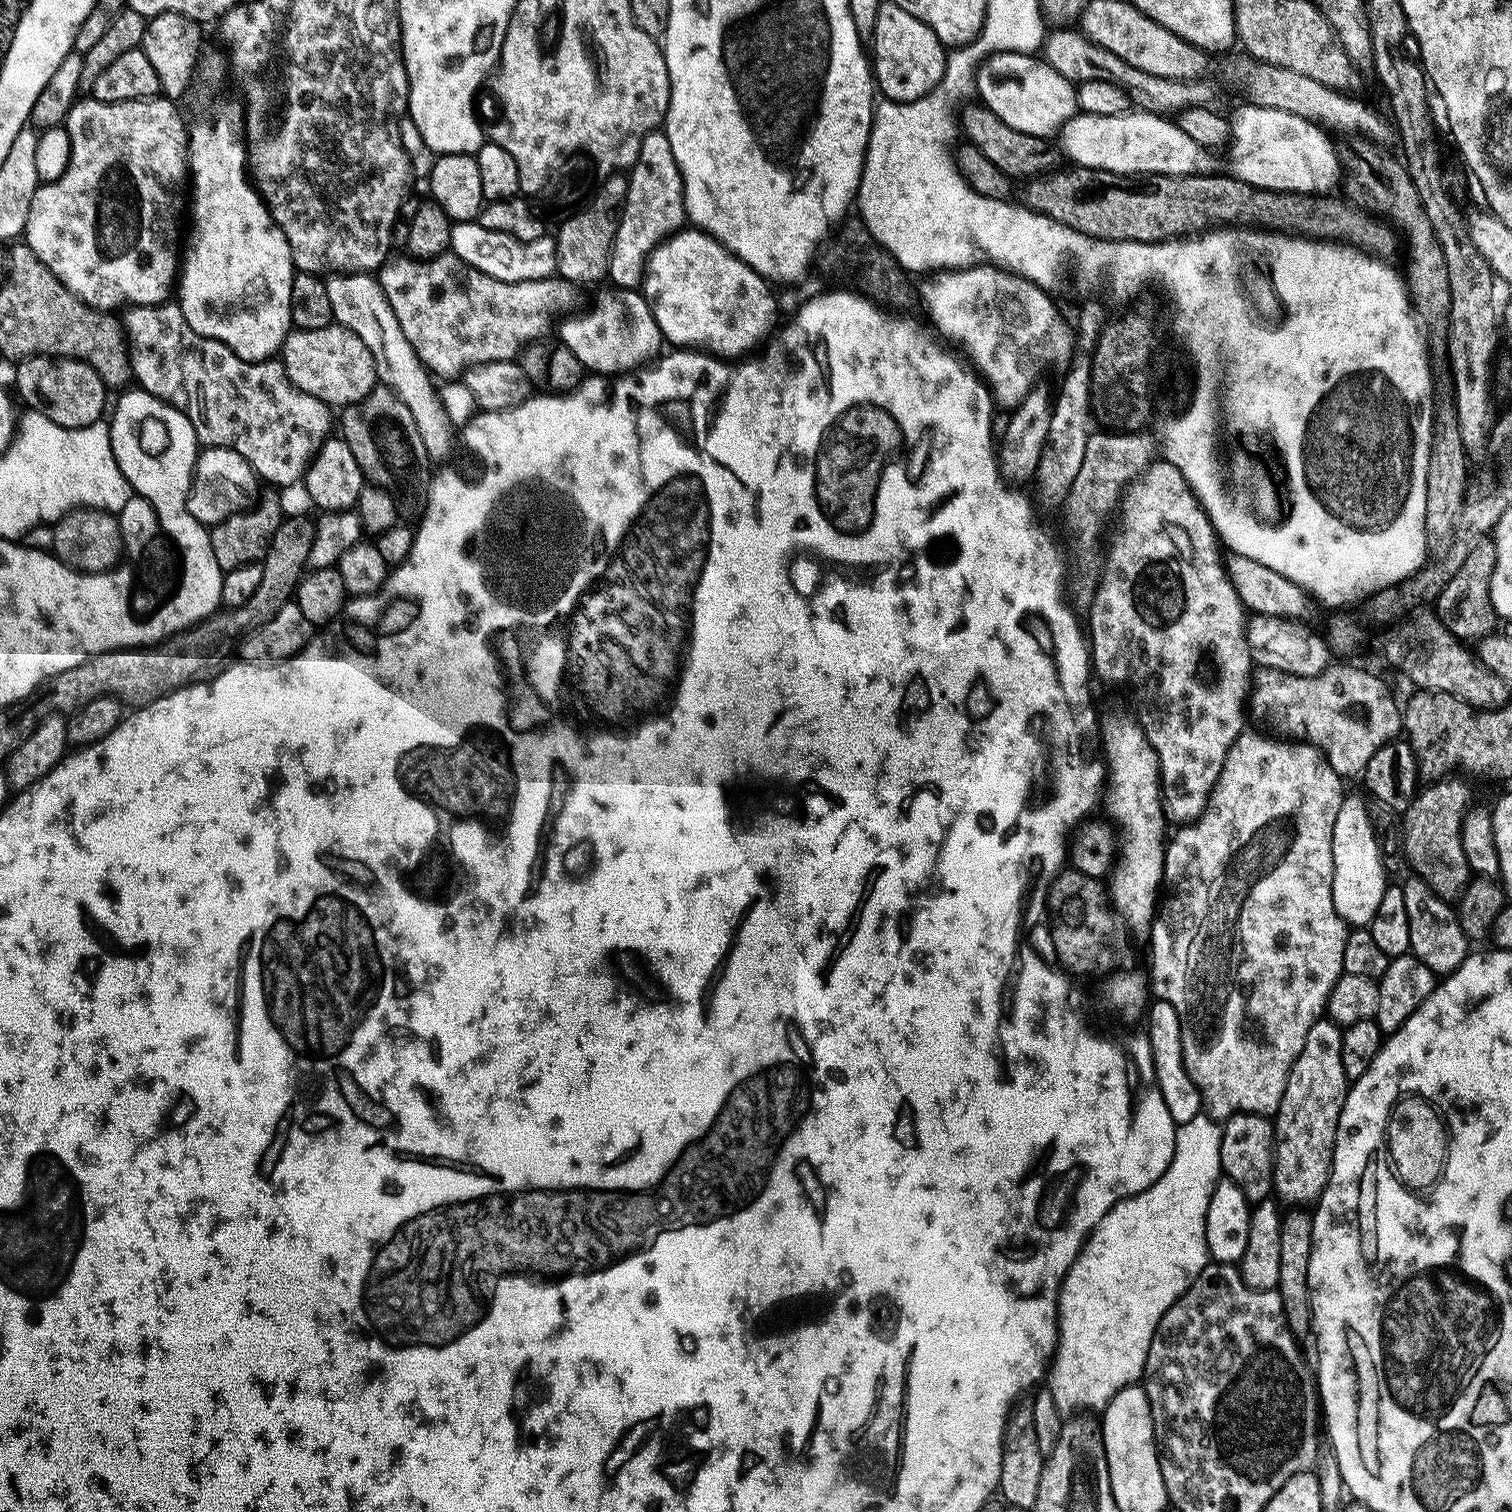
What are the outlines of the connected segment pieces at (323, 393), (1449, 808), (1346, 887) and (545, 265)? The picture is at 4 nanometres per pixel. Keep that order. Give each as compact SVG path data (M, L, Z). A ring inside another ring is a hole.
M335 322L327 324L322 330L289 331L288 337L280 347L278 359L284 365L284 372L290 378L290 382L298 390L318 398L329 406L347 406L358 402L366 398L366 394L370 394L370 390L378 384L378 360L367 339L360 332L351 332Z
M1445 778L1417 791L1412 805L1402 813L1402 852L1411 871L1449 902L1459 901L1468 888L1470 873L1466 854L1462 854L1462 824L1472 803L1472 792L1460 780Z
M1345 795L1334 822L1332 839L1334 854L1334 874L1332 875L1332 901L1338 914L1349 926L1366 926L1382 902L1386 887L1386 864L1382 859L1382 849L1374 831L1374 820L1370 808L1364 805L1360 796Z
M456 222L452 225L450 250L462 258L464 264L504 280L507 284L546 280L556 272L556 245L553 237L548 234L542 234L534 242L524 244L513 236L486 230L478 222Z

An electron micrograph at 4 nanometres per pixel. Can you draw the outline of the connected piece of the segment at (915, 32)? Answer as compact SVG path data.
M882 2L878 6L876 21L870 33L870 60L874 65L874 84L877 89L884 91L883 95L890 100L897 100L899 104L909 104L912 100L920 100L923 96L935 93L940 88L940 80L943 78L944 65L946 63L946 48L940 40L914 14L906 14L902 6L895 2Z

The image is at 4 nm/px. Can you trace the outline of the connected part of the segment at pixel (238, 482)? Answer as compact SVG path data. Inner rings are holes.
M205 447L197 455L196 471L192 473L192 485L188 490L190 514L194 514L196 521L202 525L220 524L235 512L242 512L249 507L248 496L257 495L256 484L258 477L244 461L242 454L232 448Z

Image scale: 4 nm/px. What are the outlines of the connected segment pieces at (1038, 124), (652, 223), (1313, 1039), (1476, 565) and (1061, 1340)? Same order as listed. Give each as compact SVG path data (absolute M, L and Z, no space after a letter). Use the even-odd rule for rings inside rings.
M1024 50L991 53L975 70L974 88L975 91L980 91L979 99L984 107L998 114L998 118L1002 118L1006 126L1031 136L1046 138L1050 132L1057 133L1067 120L1077 115L1076 88L1073 81L1062 77L1051 65L1045 62L1036 64L1035 58L1026 53Z
M664 131L648 132L646 138L642 138L638 158L627 173L627 178L628 193L616 221L607 279L613 280L616 288L636 290L644 279L648 255L660 241L681 231L686 224L684 179L680 177L674 150L670 150L670 142Z
M1328 1018L1318 1019L1306 1034L1306 1046L1302 1046L1302 1054L1298 1054L1288 1075L1280 1111L1274 1116L1276 1161L1272 1186L1281 1201L1308 1204L1323 1195L1332 1173L1332 1151L1349 1087L1346 1070L1342 1070L1341 1025Z
M1485 538L1475 543L1470 554L1462 558L1462 566L1458 566L1444 583L1444 587L1439 589L1437 596L1440 597L1434 605L1435 614L1442 622L1442 626L1446 626L1446 630L1450 630L1450 634L1454 634L1459 640L1479 642L1497 631L1498 617L1490 598L1490 582L1494 578L1495 565L1495 541Z
M1201 1114L1179 1125L1174 1152L1180 1152L1180 1176L1172 1176L1172 1180L1180 1180L1180 1188L1168 1188L1168 1192L1172 1192L1172 1208L1168 1208L1168 1196L1160 1196L1164 1188L1160 1188L1156 1180L1150 1186L1152 1192L1156 1192L1156 1212L1148 1208L1148 1189L1142 1190L1137 1196L1119 1200L1098 1221L1092 1235L1076 1255L1072 1269L1064 1276L1060 1286L1058 1343L1050 1364L1051 1376L1053 1372L1050 1391L1054 1406L1058 1406L1061 1416L1068 1418L1083 1412L1103 1413L1108 1401L1118 1394L1118 1390L1137 1383L1143 1377L1144 1363L1158 1322L1188 1288L1180 1284L1180 1268L1202 1270L1210 1262L1206 1246L1206 1210L1210 1206L1216 1182L1222 1176L1221 1146L1222 1128L1211 1116ZM1172 1256L1176 1256L1176 1272L1172 1272Z

